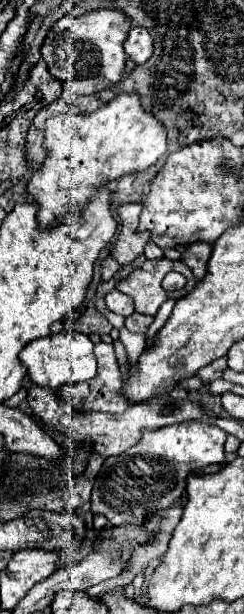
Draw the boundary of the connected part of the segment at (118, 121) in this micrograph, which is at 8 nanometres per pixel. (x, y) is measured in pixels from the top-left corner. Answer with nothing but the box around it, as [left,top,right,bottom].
[28,94,166,228]

